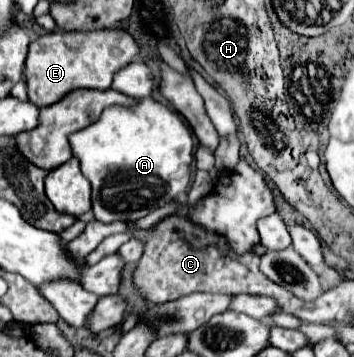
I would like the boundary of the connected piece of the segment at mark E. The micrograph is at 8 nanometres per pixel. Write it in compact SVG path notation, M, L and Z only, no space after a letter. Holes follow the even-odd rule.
M112 29L112 31L56 31L56 33L46 33L40 35L30 43L30 51L26 57L24 65L24 81L28 87L28 101L34 103L36 107L48 107L56 101L60 101L66 93L74 89L108 89L112 85L112 77L116 71L126 67L130 61L134 61L138 55L138 45L136 41L122 29ZM68 45L78 45L78 51L72 51Z

